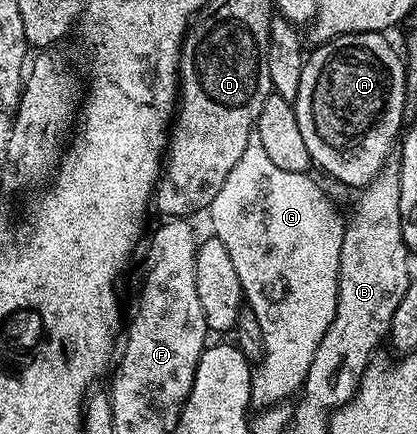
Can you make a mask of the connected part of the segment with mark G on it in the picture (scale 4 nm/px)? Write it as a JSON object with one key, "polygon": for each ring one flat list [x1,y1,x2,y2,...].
{"polygon":[[252,138,208,209,213,235,228,246,245,303,255,312,256,322,263,331,263,360,250,377,249,400,254,410,281,405,286,402,282,400,293,397,301,389,308,378,308,366,312,366,312,358,316,358,316,346,320,346,320,338,328,334,328,326,332,326,336,314,344,220,334,213,312,177,304,172,279,170,268,159,268,154,264,154,264,146]]}

